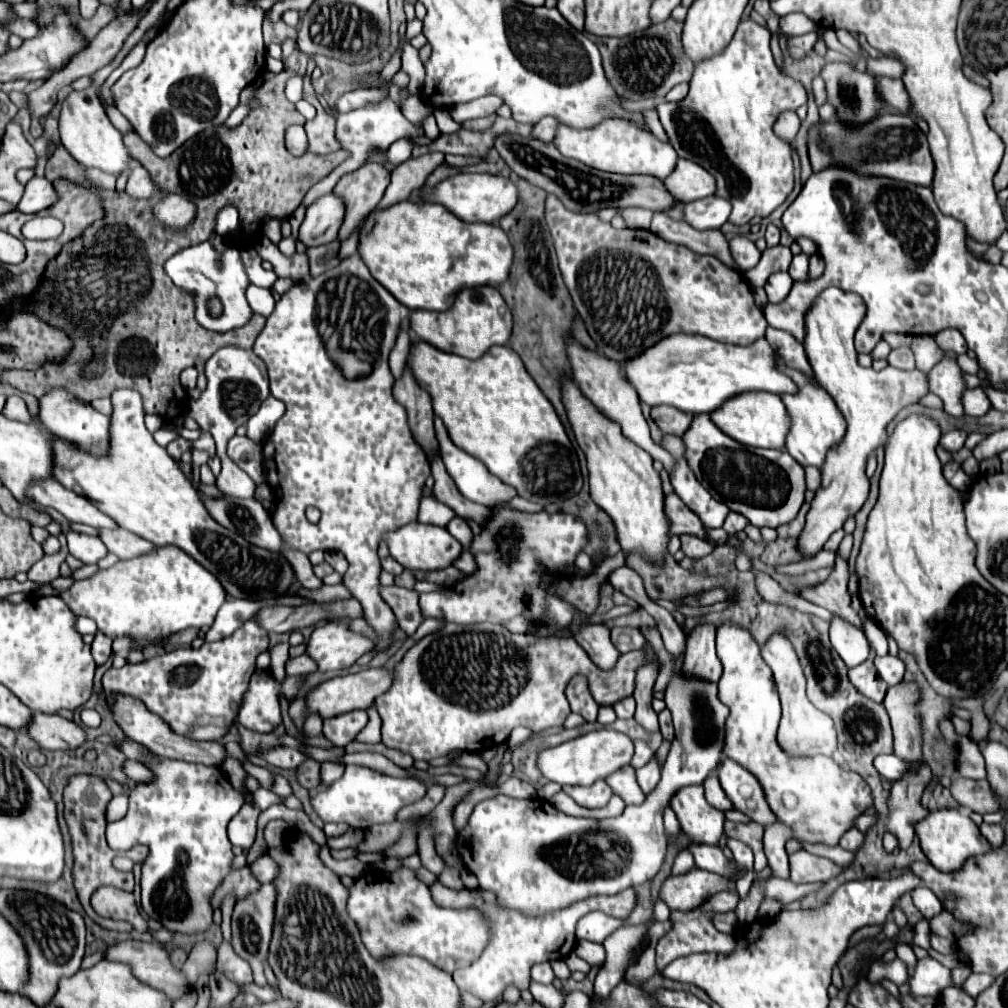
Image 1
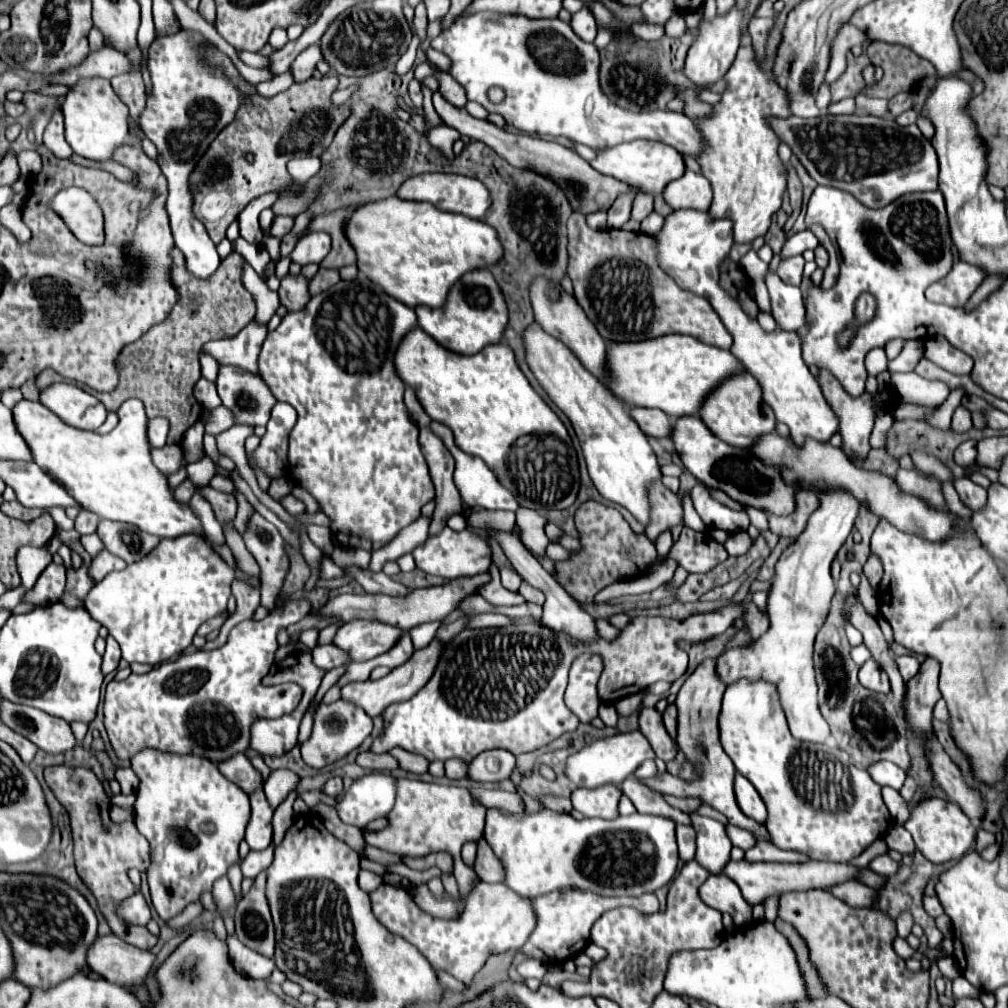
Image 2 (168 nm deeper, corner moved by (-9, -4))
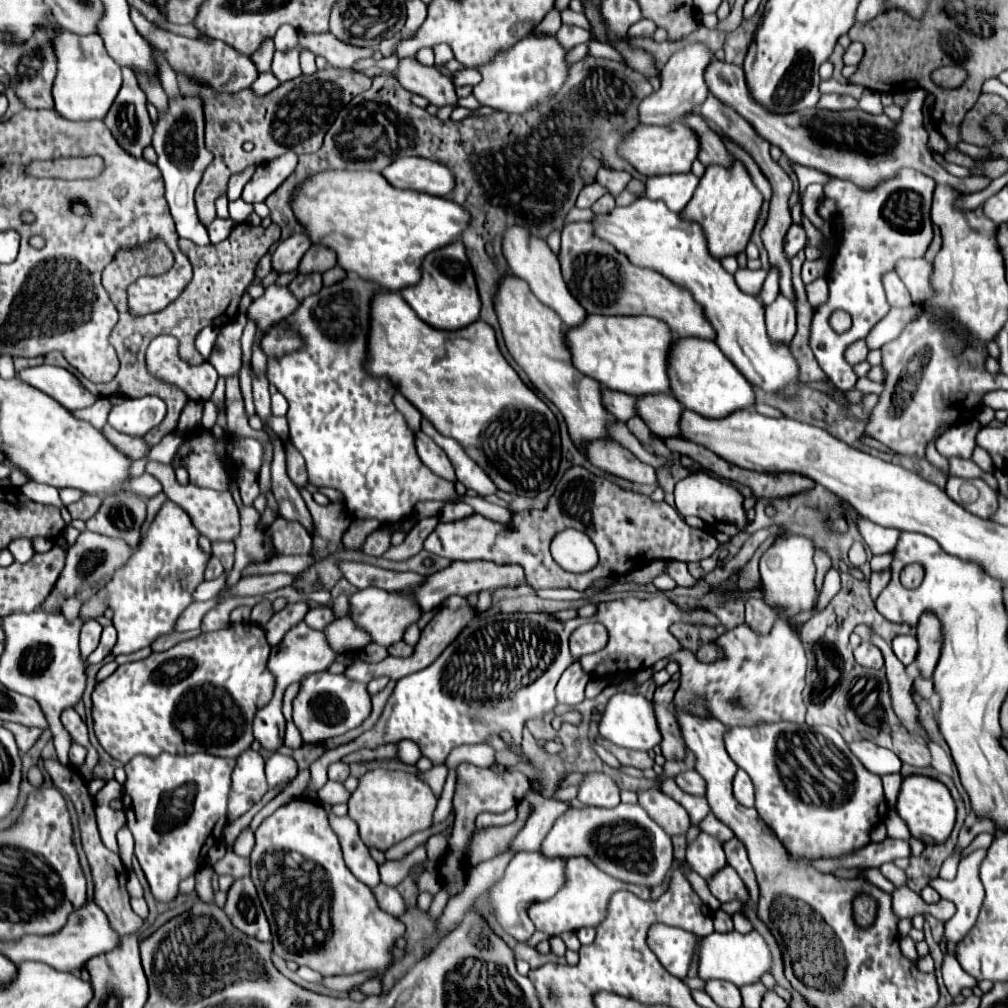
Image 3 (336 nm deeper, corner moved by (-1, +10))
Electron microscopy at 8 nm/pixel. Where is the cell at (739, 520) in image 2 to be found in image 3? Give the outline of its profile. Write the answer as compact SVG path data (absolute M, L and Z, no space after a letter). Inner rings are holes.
M689 473L685 479L681 479L675 485L675 507L683 517L687 517L687 515L701 517L711 527L723 523L723 527L717 527L717 529L723 531L729 537L739 533L747 525L747 519L745 519L745 513L743 513L741 493L735 487L731 487L727 481L713 477L709 473Z

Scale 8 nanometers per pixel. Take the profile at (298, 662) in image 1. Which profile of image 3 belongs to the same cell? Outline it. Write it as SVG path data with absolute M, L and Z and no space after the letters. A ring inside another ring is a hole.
M349 617L335 619L331 625L327 625L327 629L323 633L325 633L325 639L335 653L359 651L367 643L371 643L367 639L367 633L361 633L361 629L357 629Z

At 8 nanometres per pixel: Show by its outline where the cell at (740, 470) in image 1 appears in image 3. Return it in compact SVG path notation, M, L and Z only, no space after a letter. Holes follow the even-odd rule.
M673 395L639 397L637 411L651 429L651 433L659 437L681 437L679 421L683 407Z

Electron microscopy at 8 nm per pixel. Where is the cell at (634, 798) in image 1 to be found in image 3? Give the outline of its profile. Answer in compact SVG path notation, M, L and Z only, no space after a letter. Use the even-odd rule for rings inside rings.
M641 789L641 791L637 791L637 797L639 797L639 805L651 817L655 817L655 821L667 833L679 835L679 833L685 833L689 829L689 815L687 815L687 811L677 801L667 797L663 791Z

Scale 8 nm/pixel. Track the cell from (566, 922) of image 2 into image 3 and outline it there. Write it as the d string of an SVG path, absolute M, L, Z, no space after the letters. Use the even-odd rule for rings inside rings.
M573 857L573 859L567 859L567 863L565 863L565 883L559 889L559 893L547 901L531 905L529 919L533 921L537 931L547 933L549 937L557 937L565 931L577 931L581 927L595 927L605 915L605 907L607 907L609 897L619 889L627 889L645 901L651 899L649 887L623 883L623 881L613 879L607 873L599 871L587 857Z

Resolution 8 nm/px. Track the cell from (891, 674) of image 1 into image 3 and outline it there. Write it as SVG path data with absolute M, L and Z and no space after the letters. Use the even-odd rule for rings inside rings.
M897 635L893 639L893 651L903 665L909 665L917 655L917 639L913 635Z

